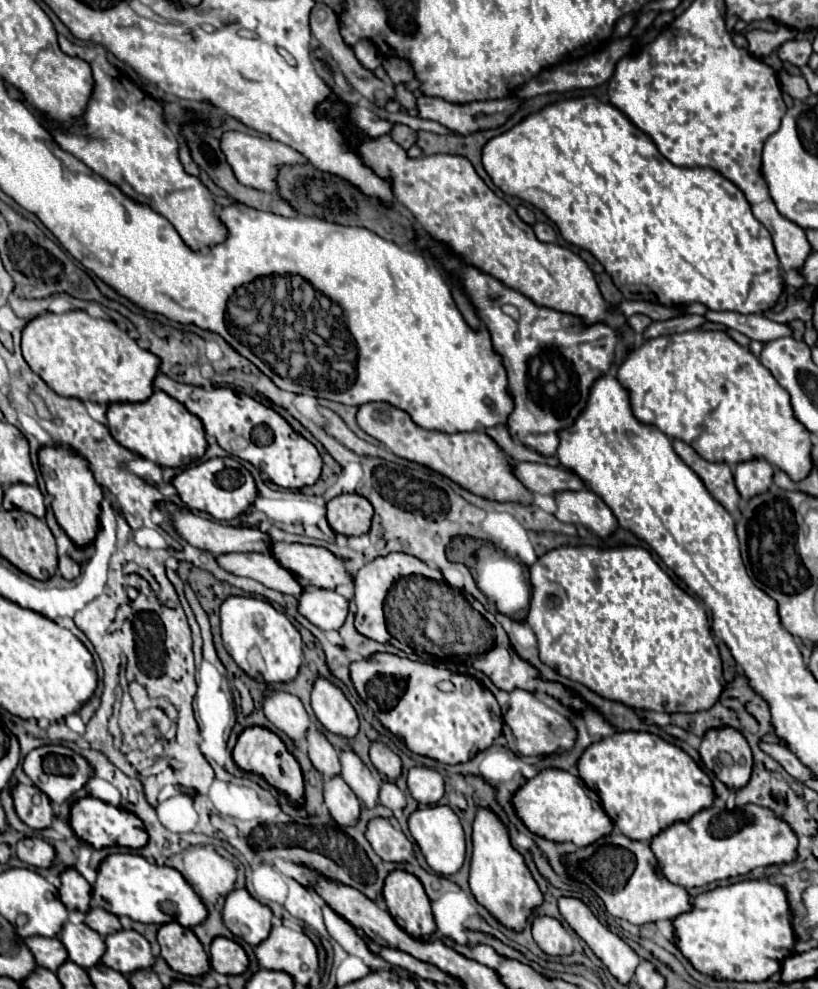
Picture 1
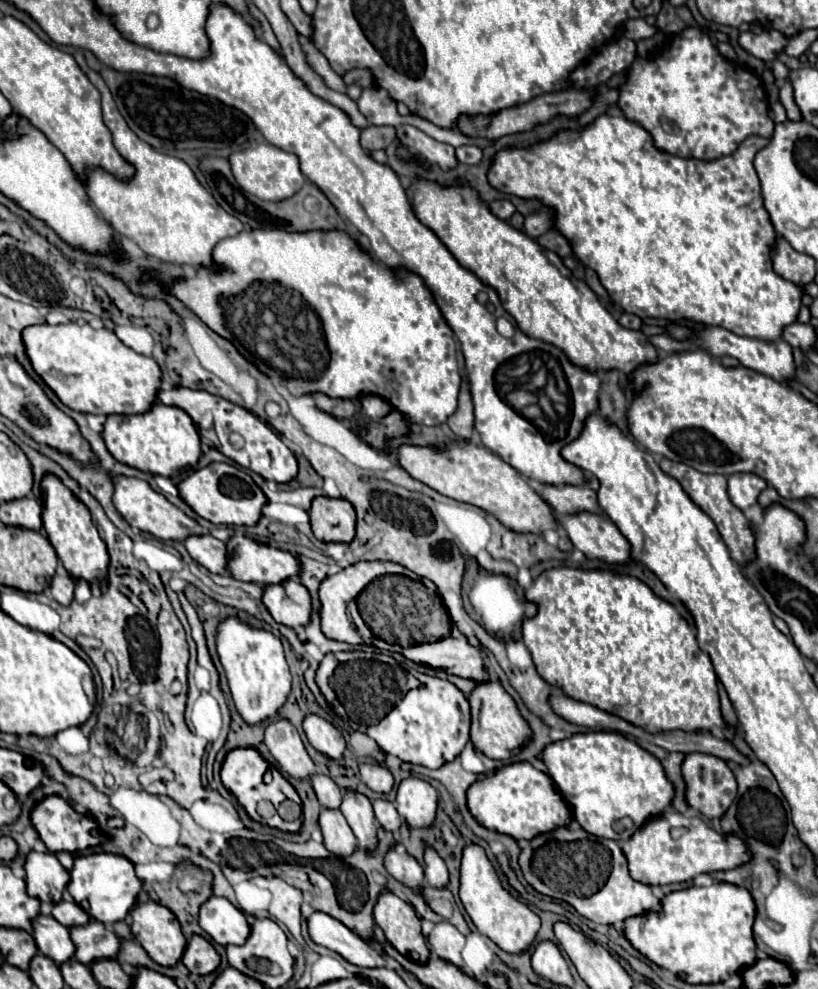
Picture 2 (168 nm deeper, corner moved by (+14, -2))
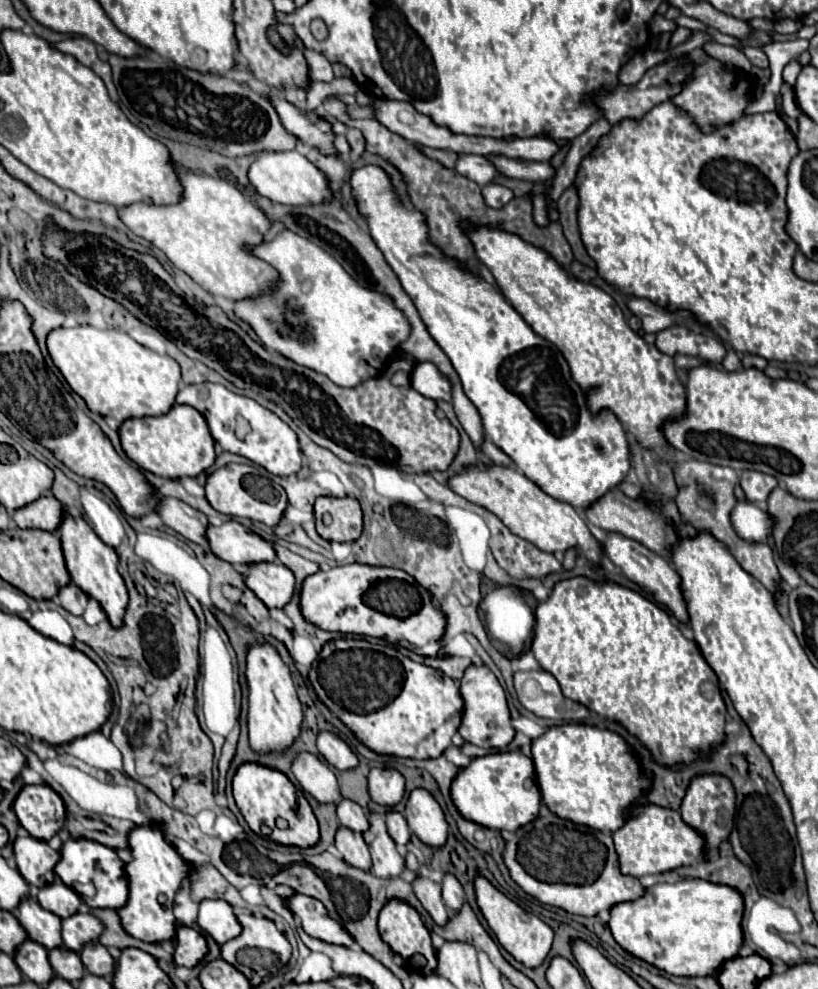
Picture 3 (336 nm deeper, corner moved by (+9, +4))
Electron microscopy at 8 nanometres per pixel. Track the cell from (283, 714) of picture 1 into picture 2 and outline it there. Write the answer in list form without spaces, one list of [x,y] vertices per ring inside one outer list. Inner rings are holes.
[[[290,719],[270,721],[264,731],[264,743],[280,767],[292,777],[308,779],[312,773],[316,773],[316,765],[308,757],[304,743]]]

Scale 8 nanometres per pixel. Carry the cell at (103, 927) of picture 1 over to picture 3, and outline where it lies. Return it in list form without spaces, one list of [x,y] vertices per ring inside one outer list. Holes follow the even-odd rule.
[[[61,881],[43,885],[37,893],[37,901],[43,909],[55,913],[61,919],[77,913],[81,907],[81,897],[71,887],[63,885]]]

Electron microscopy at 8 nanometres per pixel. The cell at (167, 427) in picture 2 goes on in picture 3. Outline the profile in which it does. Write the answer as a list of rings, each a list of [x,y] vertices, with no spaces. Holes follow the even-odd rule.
[[[173,405],[173,409],[161,417],[127,419],[119,429],[119,437],[131,461],[165,479],[197,477],[215,463],[215,441],[207,421],[189,405]]]

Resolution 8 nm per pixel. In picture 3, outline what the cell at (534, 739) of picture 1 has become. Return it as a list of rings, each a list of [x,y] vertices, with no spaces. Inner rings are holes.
[[[469,665],[465,669],[465,675],[459,681],[459,693],[463,697],[463,717],[461,717],[461,725],[459,725],[461,737],[467,743],[473,743],[477,747],[505,749],[511,743],[511,739],[515,737],[515,731],[511,727],[505,691],[499,685],[497,677],[491,673],[491,669],[485,665],[481,665],[481,667]]]

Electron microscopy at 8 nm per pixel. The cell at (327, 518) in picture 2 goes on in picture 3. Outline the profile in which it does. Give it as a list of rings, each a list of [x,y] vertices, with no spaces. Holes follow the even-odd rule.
[[[319,497],[315,501],[317,533],[327,541],[355,541],[363,529],[363,513],[353,497]]]

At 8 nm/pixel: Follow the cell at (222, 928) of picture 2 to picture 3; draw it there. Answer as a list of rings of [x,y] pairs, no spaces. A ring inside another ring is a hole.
[[[205,899],[199,903],[197,925],[205,933],[209,933],[219,945],[241,933],[241,925],[233,915],[231,905],[221,899]]]

